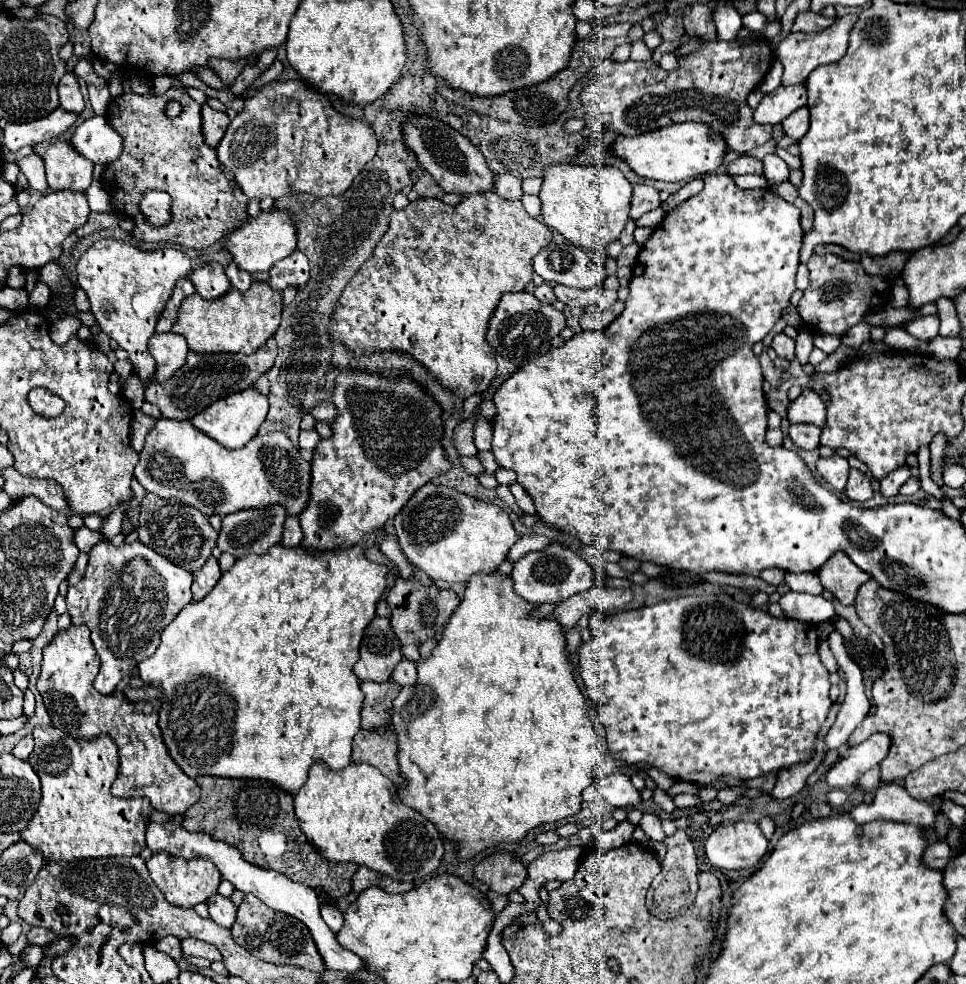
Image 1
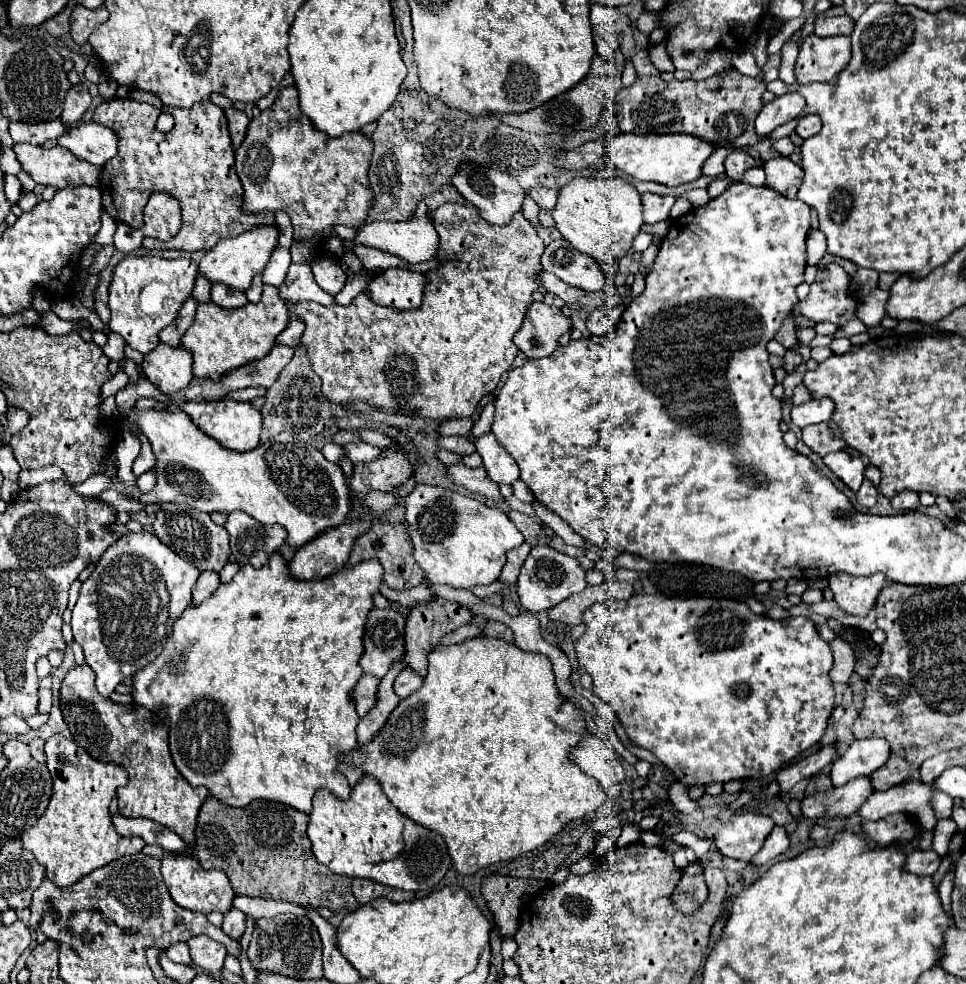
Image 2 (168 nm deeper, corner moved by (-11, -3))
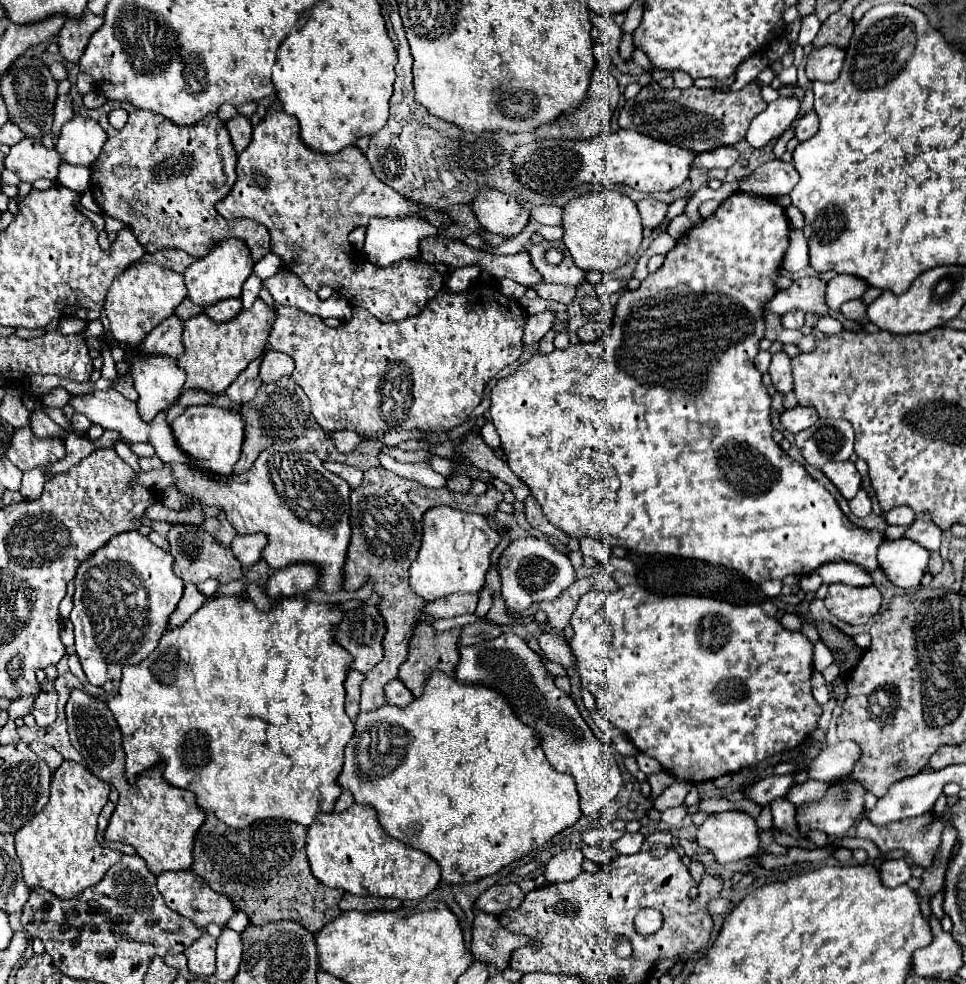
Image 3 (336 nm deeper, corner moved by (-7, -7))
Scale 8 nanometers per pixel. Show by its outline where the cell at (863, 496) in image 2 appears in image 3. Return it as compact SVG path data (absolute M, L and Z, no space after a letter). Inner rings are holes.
M860 489L856 493L856 497L850 501L850 511L856 515L856 517L866 517L872 513L872 501L868 497L868 493L864 489Z

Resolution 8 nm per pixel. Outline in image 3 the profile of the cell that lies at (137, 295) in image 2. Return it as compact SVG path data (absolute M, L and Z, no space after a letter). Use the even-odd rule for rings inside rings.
M136 263L128 267L112 281L104 303L112 337L120 345L138 347L156 325L160 325L174 313L174 309L182 303L184 297L186 297L186 287L184 287L184 277L180 273L164 269L156 263Z

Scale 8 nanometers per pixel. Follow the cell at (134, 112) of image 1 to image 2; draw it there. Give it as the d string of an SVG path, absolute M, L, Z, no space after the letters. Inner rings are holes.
M112 99L102 101L94 111L94 121L100 125L110 127L118 135L118 153L102 167L100 177L100 191L106 213L120 223L126 223L134 229L144 227L142 221L142 209L154 191L166 191L174 195L180 201L182 207L182 229L178 235L162 243L158 239L144 237L142 245L146 249L182 249L182 251L208 251L212 249L220 239L232 239L238 237L244 231L250 231L260 225L272 225L274 213L262 211L262 213L246 213L242 209L242 185L238 175L234 173L234 151L230 145L230 133L226 115L220 107L216 107L210 101L202 101L202 105L196 105L194 109L156 109L148 103L136 103L132 99ZM160 113L172 113L176 119L176 125L172 131L162 133L156 129L156 121Z

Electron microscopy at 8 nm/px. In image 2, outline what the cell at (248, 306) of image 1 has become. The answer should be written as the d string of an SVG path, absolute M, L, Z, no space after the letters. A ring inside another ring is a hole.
M264 285L262 299L258 303L246 303L238 309L222 309L212 301L200 303L194 323L182 337L182 347L194 353L196 377L210 377L218 381L226 371L268 355L288 321L288 305L278 297L278 287Z

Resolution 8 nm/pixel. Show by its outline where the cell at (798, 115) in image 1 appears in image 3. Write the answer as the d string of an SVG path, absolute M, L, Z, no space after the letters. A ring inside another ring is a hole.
M808 111L796 125L796 139L806 141L818 131L818 115L814 111Z

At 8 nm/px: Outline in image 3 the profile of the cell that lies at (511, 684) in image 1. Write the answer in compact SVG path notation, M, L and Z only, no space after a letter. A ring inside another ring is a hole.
M434 671L434 675L426 681L426 687L424 687L424 693L420 699L414 699L404 709L384 705L384 707L378 707L372 711L358 713L354 725L356 725L354 735L344 747L344 767L338 775L338 785L342 789L348 789L358 805L374 807L382 829L390 837L402 841L404 845L410 845L412 849L420 849L426 855L430 855L440 865L440 873L442 873L444 883L450 883L450 885L474 883L478 879L494 875L496 871L510 865L512 861L524 857L526 853L534 851L536 847L542 847L550 837L554 837L562 829L574 825L580 817L580 805L578 805L580 797L576 793L574 779L570 775L558 773L552 765L548 765L546 755L544 755L540 741L536 737L536 731L530 729L528 725L524 725L520 719L516 719L514 711L504 701L504 697L500 697L496 691L492 691L488 687L464 685L464 683L458 683L456 679L452 679L440 671Z

